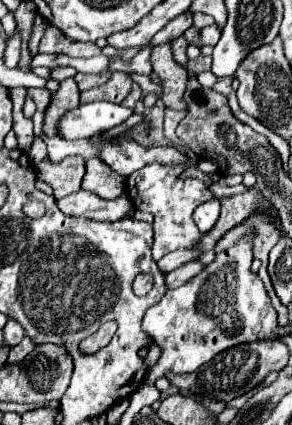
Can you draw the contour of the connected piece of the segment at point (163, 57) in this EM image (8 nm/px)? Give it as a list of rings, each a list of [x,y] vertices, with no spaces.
[[[165,43],[151,49],[152,68],[161,77],[163,87],[163,103],[169,109],[187,109],[187,103],[183,101],[183,93],[187,89],[189,73],[185,67],[175,63],[171,45]]]

